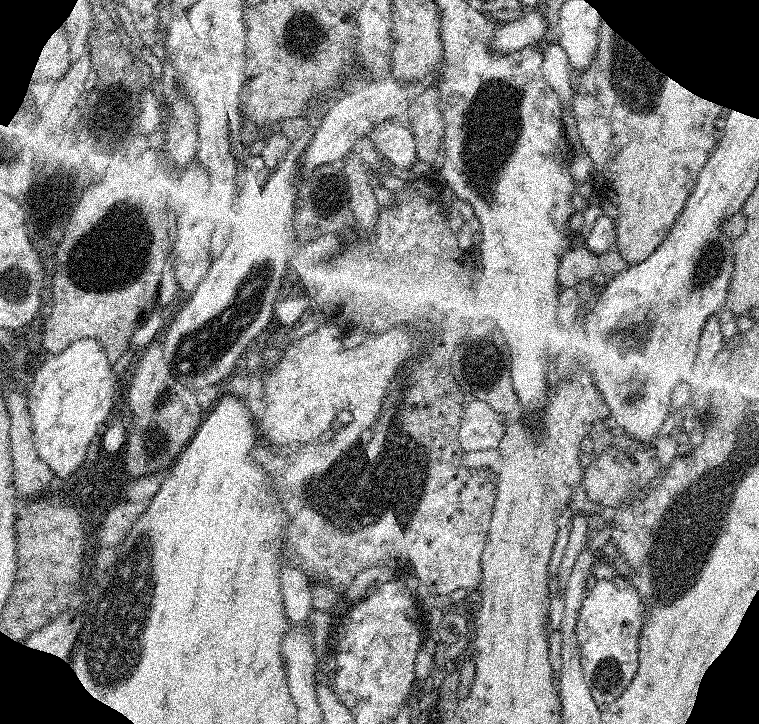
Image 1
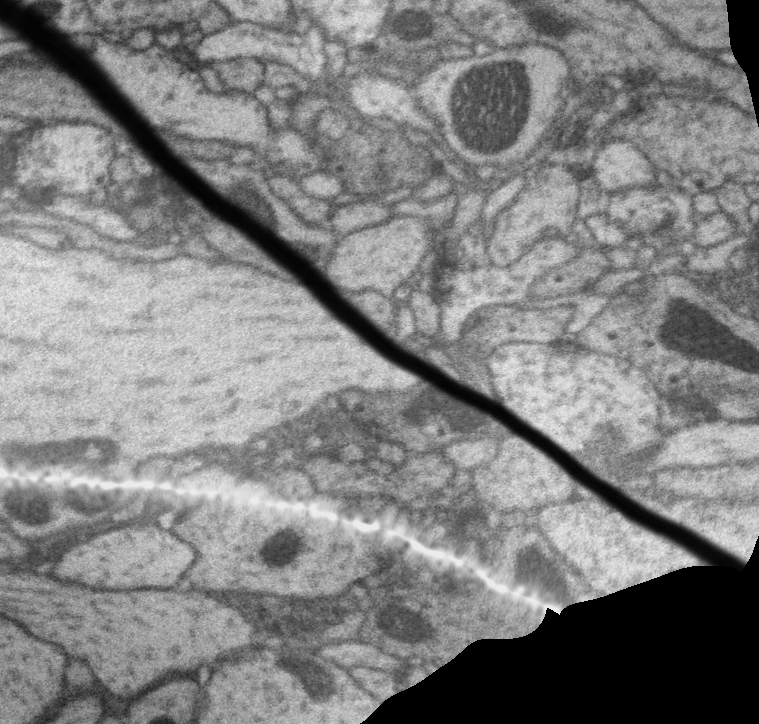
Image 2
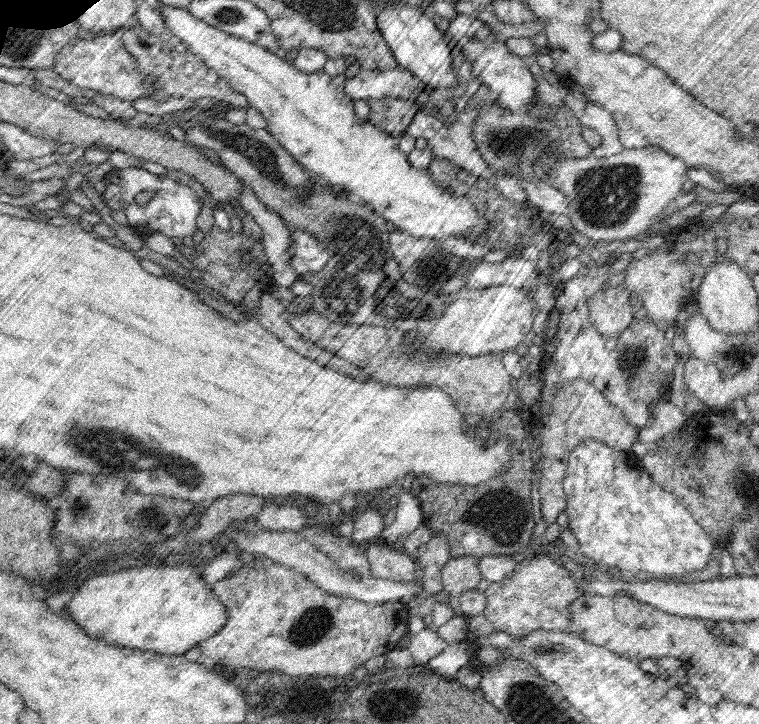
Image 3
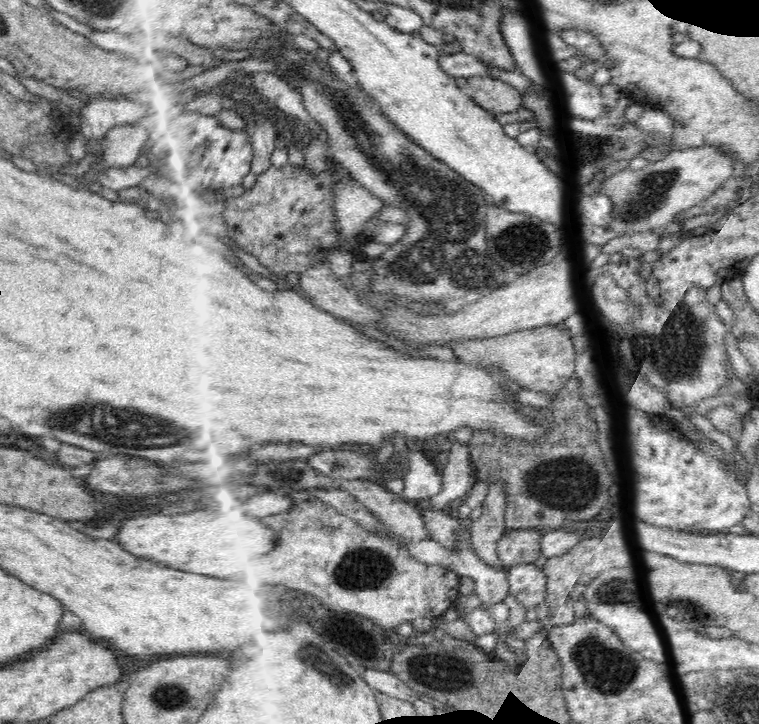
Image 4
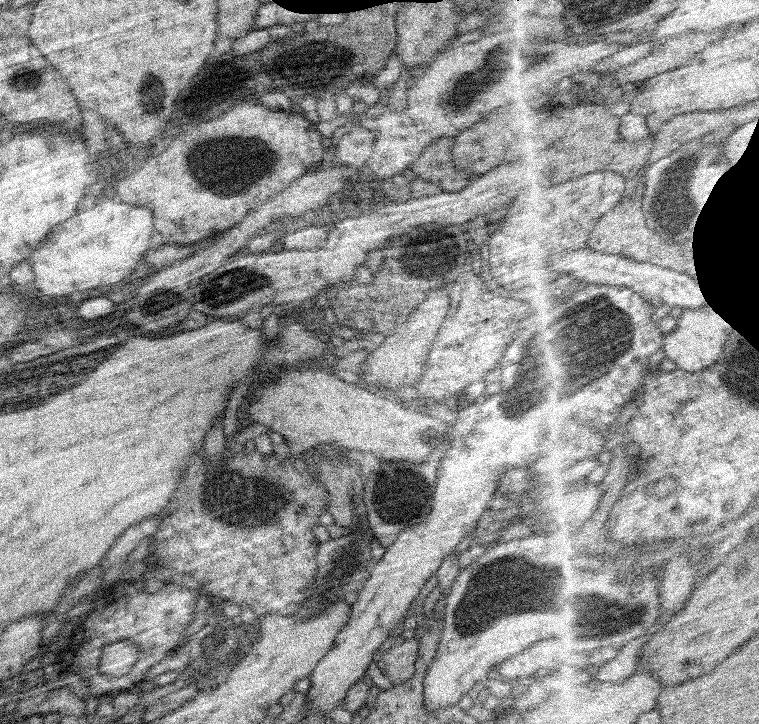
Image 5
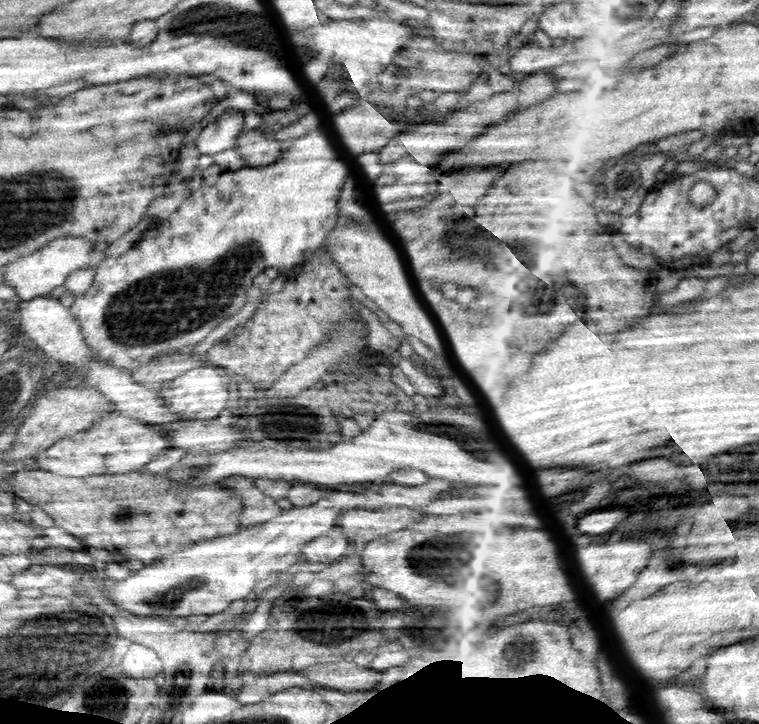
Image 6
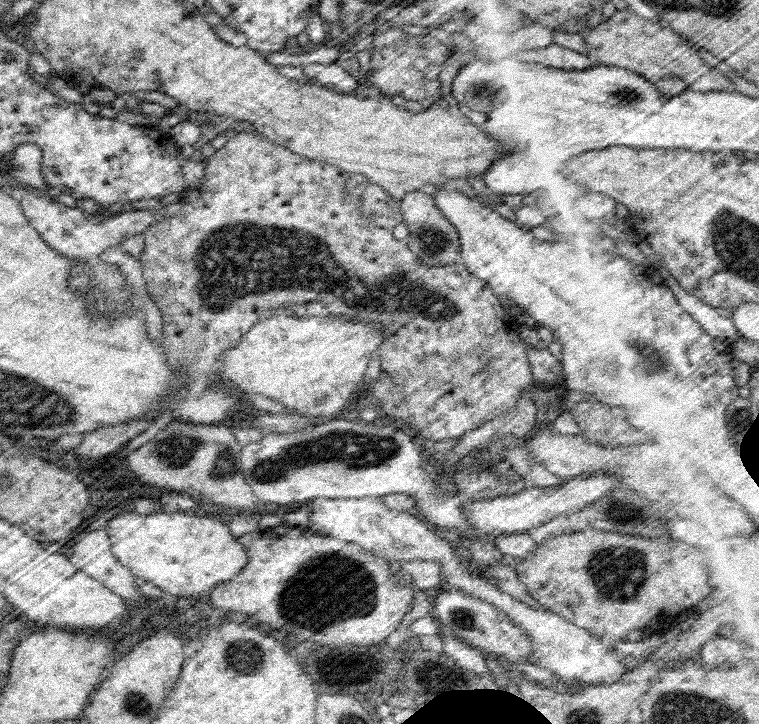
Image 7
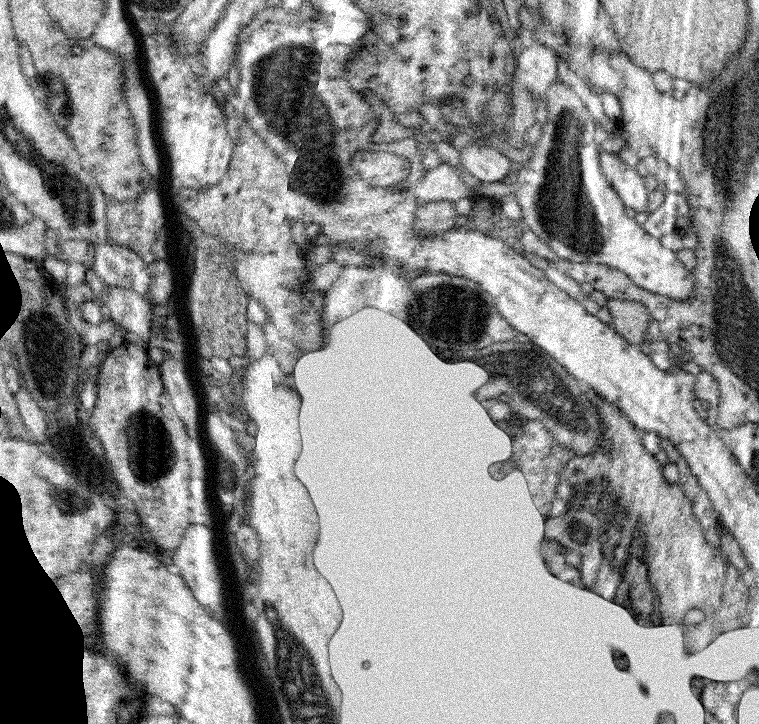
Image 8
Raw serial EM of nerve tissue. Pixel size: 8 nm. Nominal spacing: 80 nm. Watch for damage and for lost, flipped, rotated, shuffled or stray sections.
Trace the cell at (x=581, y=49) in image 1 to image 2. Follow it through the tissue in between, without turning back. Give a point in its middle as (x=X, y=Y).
(x=618, y=166)

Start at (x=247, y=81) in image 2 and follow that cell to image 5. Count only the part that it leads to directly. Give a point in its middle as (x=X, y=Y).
(x=398, y=664)

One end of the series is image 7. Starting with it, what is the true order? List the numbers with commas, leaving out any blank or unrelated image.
7, 1, 6, 5, 8, 4, 3, 2

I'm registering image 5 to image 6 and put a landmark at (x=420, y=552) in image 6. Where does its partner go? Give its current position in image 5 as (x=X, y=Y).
(x=274, y=161)

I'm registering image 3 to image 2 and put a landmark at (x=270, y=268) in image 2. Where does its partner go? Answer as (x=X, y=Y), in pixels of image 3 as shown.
(x=340, y=358)

